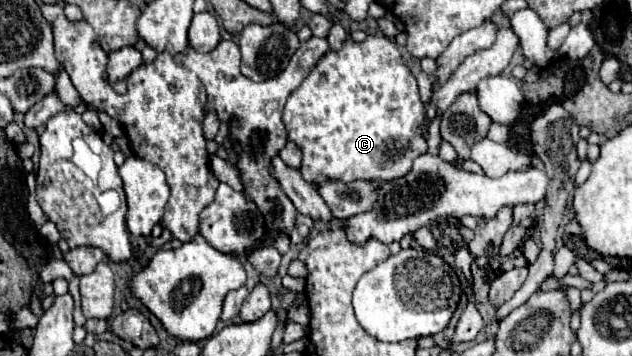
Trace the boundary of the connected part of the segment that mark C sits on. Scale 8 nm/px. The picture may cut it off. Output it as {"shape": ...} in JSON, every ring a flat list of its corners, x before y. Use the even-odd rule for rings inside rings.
{"shape":[[510,26,502,28,492,48,480,50,474,56,466,58,440,88,432,90,430,102,422,104,416,78,410,72,410,68,404,64,396,44,390,38,378,34,378,36,368,36,364,42,354,42,348,36,340,50,328,50,318,60,318,64,298,86,298,90,290,94,284,106,282,120,288,132,288,140,302,150,302,168,300,168,302,178,310,184,316,184,316,180,354,182,358,178,384,184,384,182,398,180,400,176,406,176,412,170,412,160,428,152,424,134,428,130,428,124,434,120,434,116,442,116,450,108,450,104,456,102,460,94,474,92,476,84,482,78,498,76,510,64,518,48,520,48,520,40,516,32,512,32]]}

